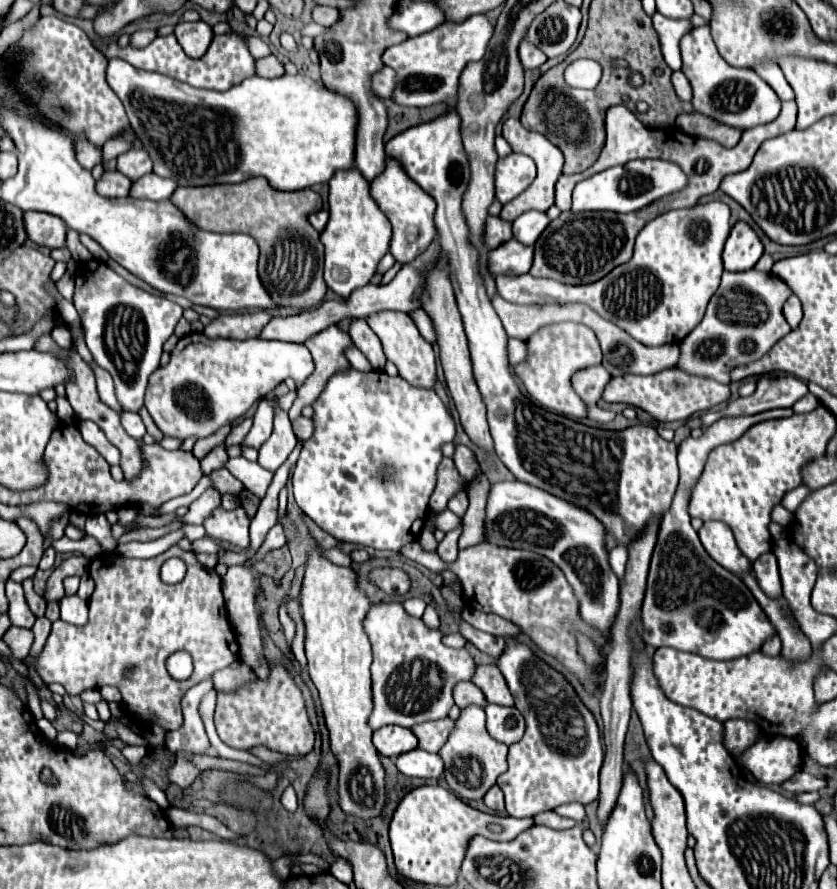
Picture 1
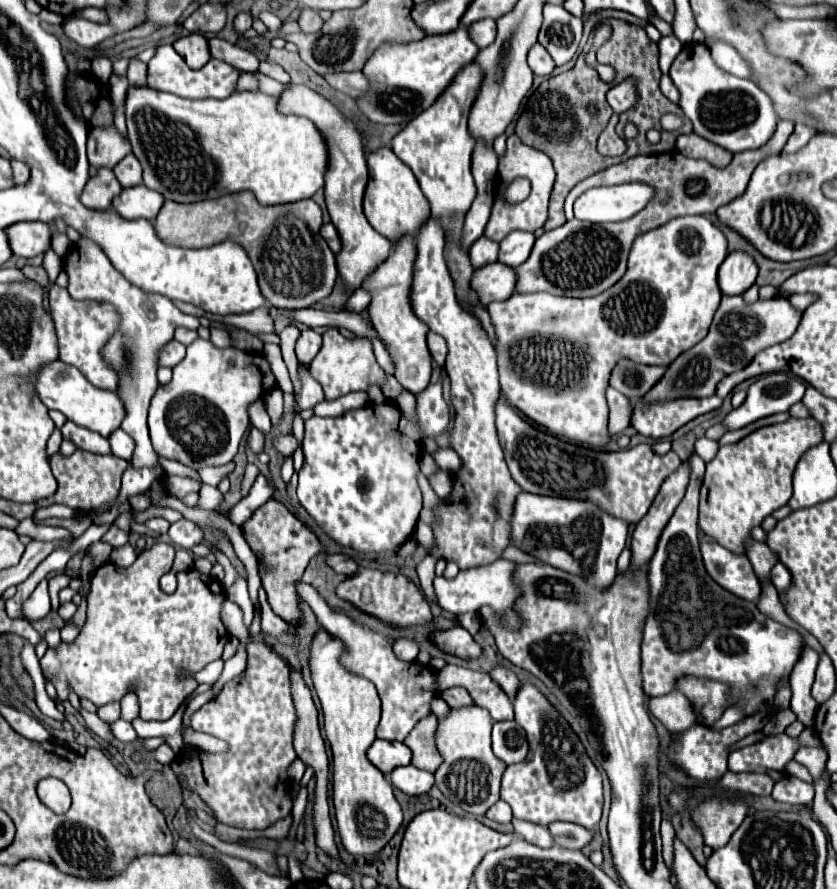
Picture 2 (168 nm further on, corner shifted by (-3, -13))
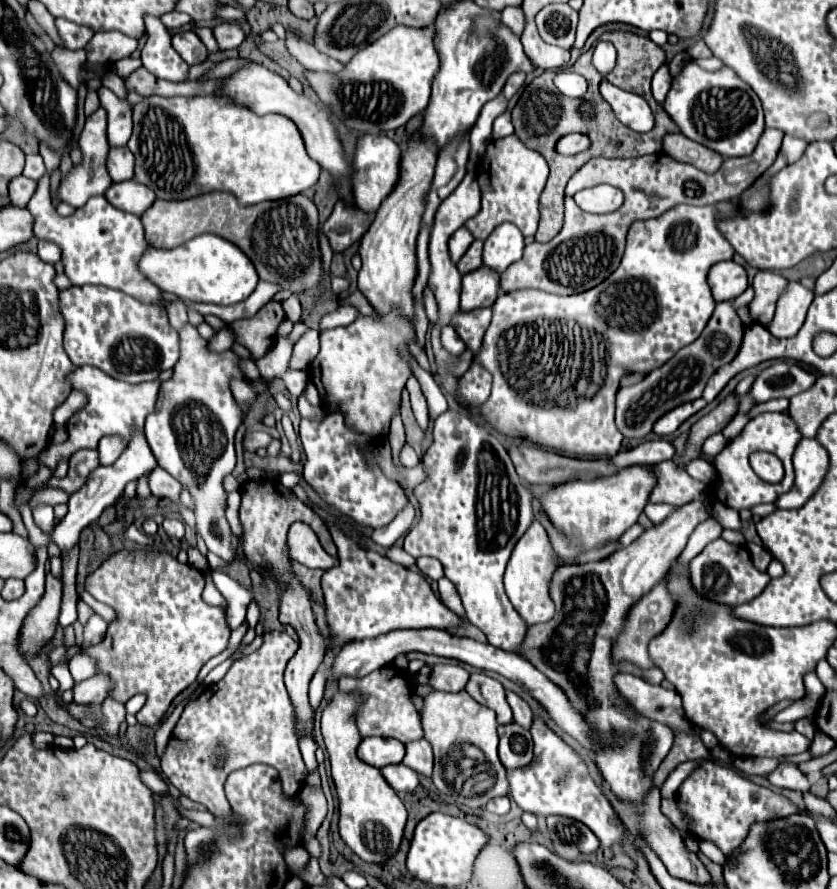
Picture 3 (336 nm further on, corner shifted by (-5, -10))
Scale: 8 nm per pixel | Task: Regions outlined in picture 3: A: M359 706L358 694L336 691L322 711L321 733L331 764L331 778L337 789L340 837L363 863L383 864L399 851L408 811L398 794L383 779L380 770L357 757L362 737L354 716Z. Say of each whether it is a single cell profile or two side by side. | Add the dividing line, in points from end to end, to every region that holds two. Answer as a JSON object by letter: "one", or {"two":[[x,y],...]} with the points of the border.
{"A":"one"}

